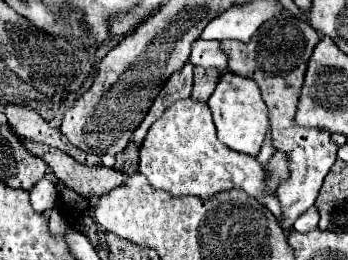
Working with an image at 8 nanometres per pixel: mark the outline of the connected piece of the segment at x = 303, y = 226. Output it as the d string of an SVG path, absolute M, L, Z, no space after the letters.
M312 206L310 210L306 210L306 212L296 220L294 230L298 230L298 232L310 232L310 230L314 230L316 226L318 226L318 210Z

